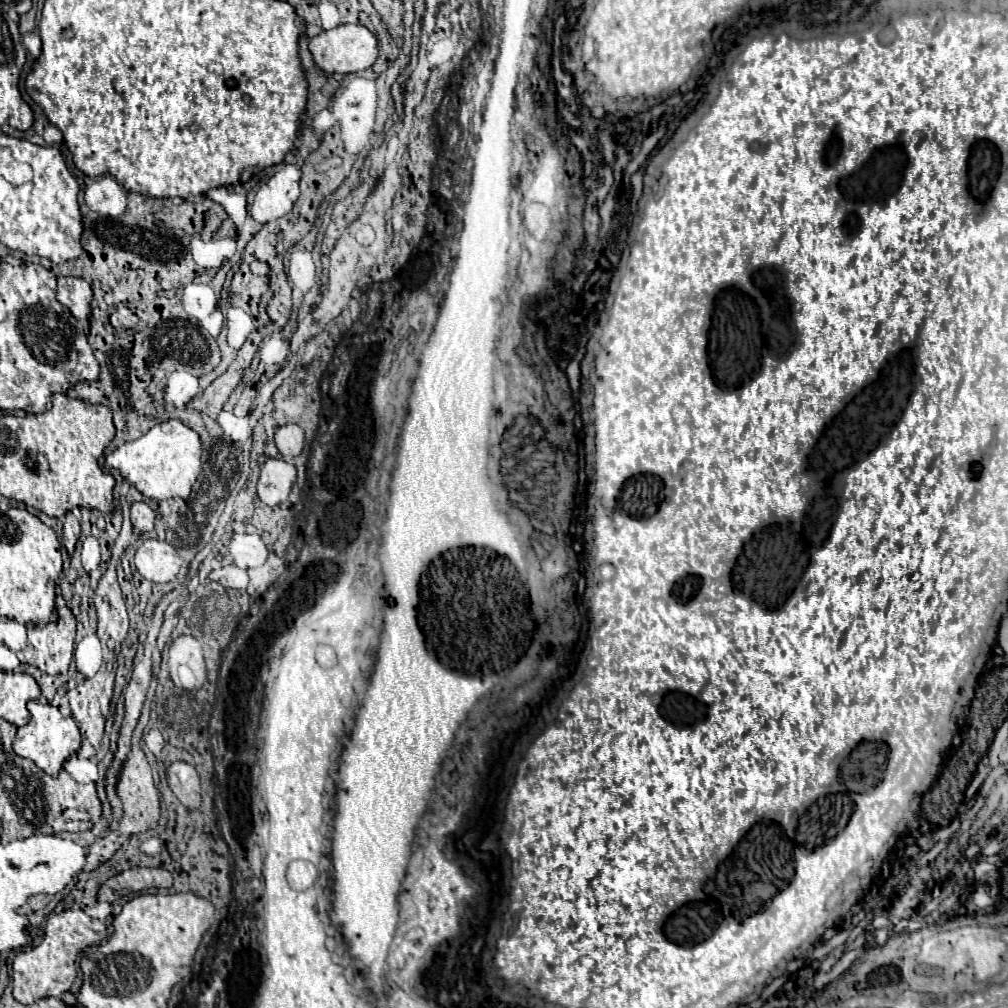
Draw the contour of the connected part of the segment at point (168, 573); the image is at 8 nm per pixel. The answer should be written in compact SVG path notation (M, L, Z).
M145 540L135 552L135 566L139 574L151 582L171 582L181 570L183 558L177 550L159 540Z

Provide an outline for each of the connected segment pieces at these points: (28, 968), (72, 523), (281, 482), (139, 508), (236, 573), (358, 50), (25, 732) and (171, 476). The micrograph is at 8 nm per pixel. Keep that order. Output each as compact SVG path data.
M63 910L51 914L45 926L45 938L39 946L19 952L13 958L13 998L25 1006L39 998L61 996L67 992L77 976L75 960L83 948L99 944L107 936L105 924L87 916L83 910Z
M67 512L67 514L65 514L65 524L63 524L63 538L61 538L61 542L63 542L63 546L67 548L69 554L73 554L73 548L75 548L75 542L77 542L77 538L79 538L79 532L81 532L79 520L77 520L71 512Z
M267 458L261 466L257 482L257 498L267 506L277 506L287 500L295 482L295 466L283 458Z
M133 502L131 504L131 522L133 528L139 532L149 532L155 522L155 512L149 504L145 502Z
M223 566L223 568L219 568L219 570L213 570L213 572L209 574L209 578L211 578L213 582L219 582L219 584L225 586L225 588L235 588L235 590L245 588L247 582L249 582L247 572L241 570L241 568L237 568L237 566Z
M343 24L333 30L321 32L319 36L309 40L309 50L313 54L313 60L317 68L321 68L327 74L351 74L369 68L377 60L377 38L365 28L357 24Z
M29 702L27 704L31 718L25 726L17 728L17 736L13 742L13 750L15 754L33 760L43 772L47 774L59 774L63 762L79 748L81 744L81 734L79 728L75 724L75 720L71 716L63 716L55 706L51 704L43 704L43 702Z
M167 420L153 426L139 440L127 442L115 448L105 456L107 470L119 470L119 474L135 486L145 498L151 500L169 500L169 498L187 498L195 478L201 470L201 442L197 432L187 428L179 420Z

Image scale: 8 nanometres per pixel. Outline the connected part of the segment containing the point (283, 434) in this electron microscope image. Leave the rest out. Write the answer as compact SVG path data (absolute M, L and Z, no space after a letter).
M285 424L275 430L275 446L283 454L285 460L291 460L293 456L301 454L305 446L303 430L297 424Z

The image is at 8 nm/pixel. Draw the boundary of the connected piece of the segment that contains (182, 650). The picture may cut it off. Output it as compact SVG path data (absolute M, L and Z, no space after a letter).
M179 636L169 648L169 674L179 688L197 690L203 686L207 670L201 642L193 636Z

